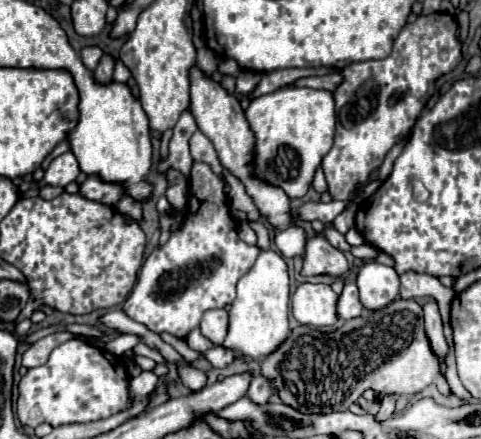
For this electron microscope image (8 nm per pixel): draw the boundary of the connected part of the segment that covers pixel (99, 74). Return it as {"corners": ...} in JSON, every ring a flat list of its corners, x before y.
{"corners":[[104,55,100,65,94,69,94,79,102,85,110,83,112,81,112,71,114,71,114,59,110,55]]}

